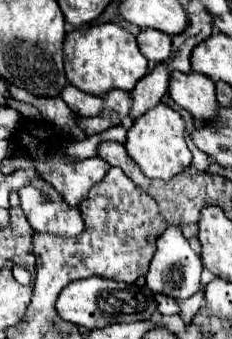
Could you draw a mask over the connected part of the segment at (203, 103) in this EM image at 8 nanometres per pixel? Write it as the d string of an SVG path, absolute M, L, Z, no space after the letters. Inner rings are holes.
M174 73L168 85L170 97L200 121L216 115L216 85L202 73Z

